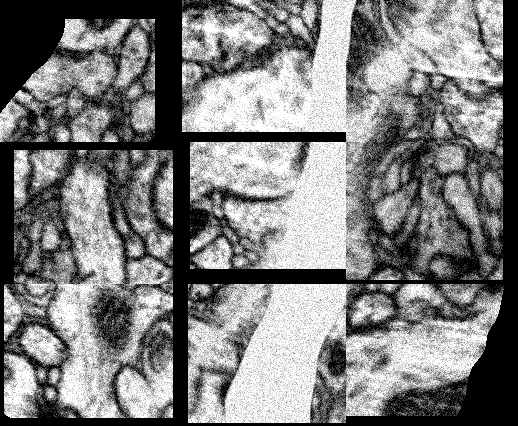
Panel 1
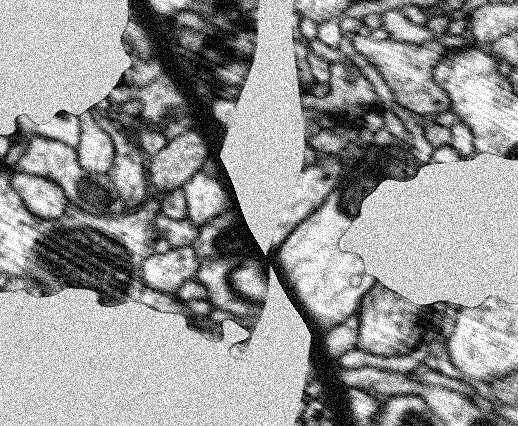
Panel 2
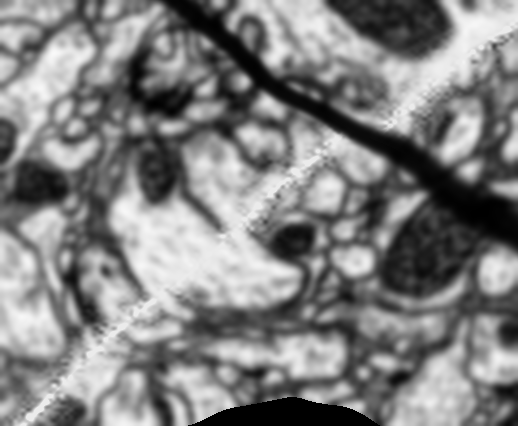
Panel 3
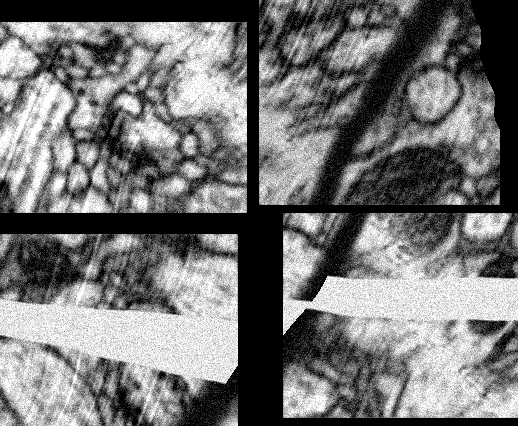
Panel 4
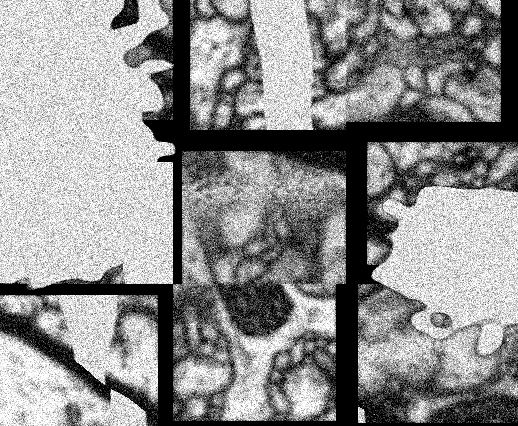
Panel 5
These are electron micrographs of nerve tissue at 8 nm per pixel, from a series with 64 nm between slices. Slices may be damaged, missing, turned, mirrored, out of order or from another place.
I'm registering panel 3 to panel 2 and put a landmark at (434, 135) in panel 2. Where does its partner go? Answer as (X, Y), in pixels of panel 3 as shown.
(89, 110)

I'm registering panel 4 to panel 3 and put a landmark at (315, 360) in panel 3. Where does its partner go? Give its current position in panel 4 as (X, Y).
(305, 394)

